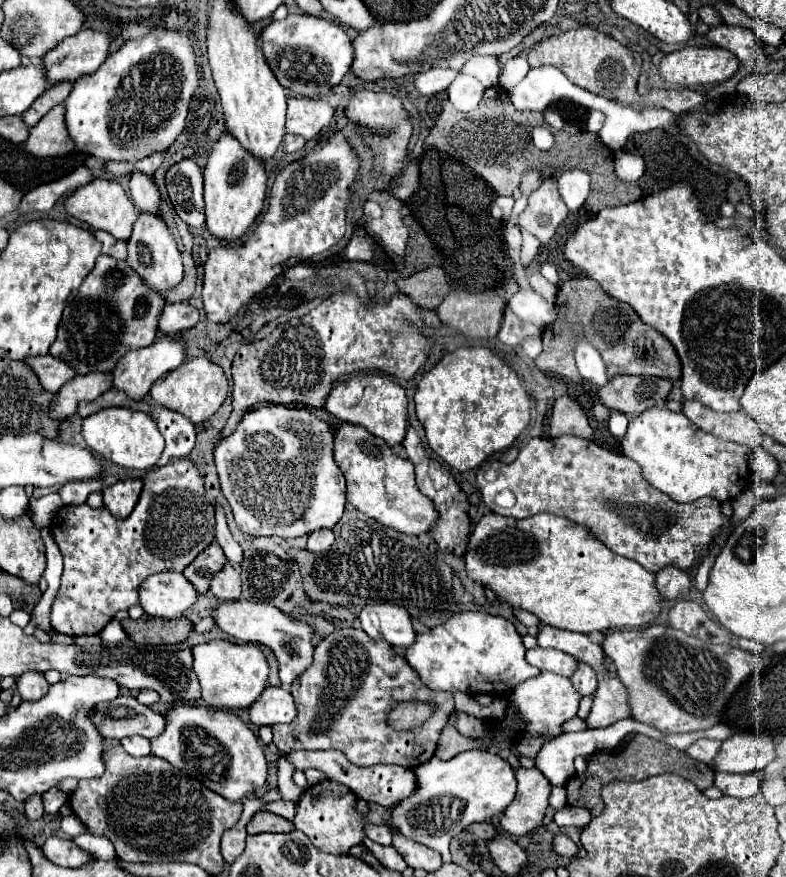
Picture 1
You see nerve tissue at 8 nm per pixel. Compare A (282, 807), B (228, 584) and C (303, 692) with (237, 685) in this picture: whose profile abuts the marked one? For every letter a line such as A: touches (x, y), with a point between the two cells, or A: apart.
A: apart
B: apart
C: apart

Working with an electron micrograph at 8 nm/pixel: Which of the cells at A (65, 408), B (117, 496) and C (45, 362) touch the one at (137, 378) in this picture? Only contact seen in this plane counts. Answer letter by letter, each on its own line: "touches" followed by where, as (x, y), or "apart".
A: touches (112, 379)
B: apart
C: apart

